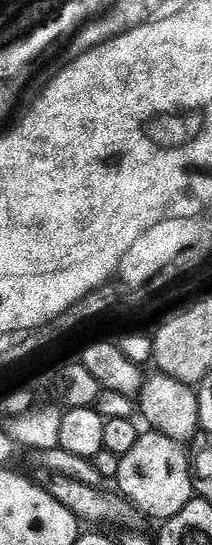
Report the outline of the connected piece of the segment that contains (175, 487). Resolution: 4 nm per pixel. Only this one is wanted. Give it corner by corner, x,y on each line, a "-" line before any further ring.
154,432
140,433
137,444
119,460
118,493
129,499
140,515
158,520
177,516
185,504
189,504
195,494
195,484
191,472
191,458
186,454
184,443
169,440

